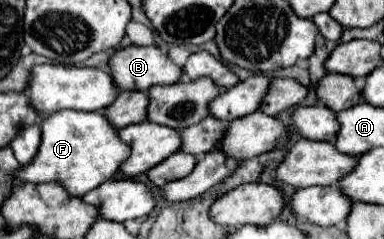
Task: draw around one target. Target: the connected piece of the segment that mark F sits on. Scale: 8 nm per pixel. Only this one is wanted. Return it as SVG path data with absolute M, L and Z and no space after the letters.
M56 112L42 122L42 144L36 158L16 174L20 182L62 182L72 196L84 196L110 180L130 156L130 146L120 140L102 112Z

